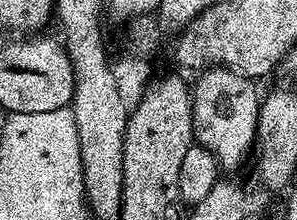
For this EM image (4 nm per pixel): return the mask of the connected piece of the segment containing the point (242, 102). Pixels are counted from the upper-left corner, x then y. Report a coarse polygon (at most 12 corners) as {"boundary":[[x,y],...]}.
{"boundary":[[208,68],[193,82],[194,141],[224,171],[255,145],[252,79]]}

